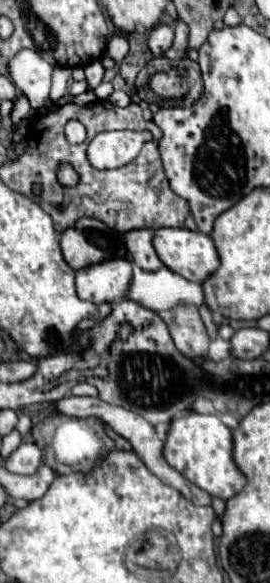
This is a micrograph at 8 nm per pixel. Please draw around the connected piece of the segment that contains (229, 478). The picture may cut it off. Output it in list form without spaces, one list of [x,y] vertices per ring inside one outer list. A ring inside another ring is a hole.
[[[192,411],[172,421],[164,443],[164,459],[184,479],[192,481],[206,493],[220,497],[224,501],[240,493],[246,485],[246,477],[238,471],[232,459],[232,431],[220,421],[218,415],[202,415]]]

